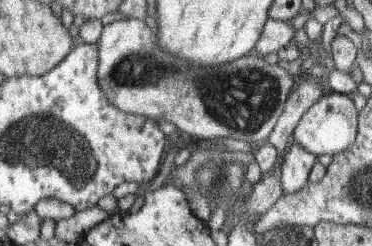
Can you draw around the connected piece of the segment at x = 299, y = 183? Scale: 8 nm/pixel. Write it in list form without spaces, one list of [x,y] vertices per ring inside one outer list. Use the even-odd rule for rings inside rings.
[[[292,140],[289,150],[286,151],[281,162],[280,180],[285,196],[298,192],[301,188],[304,188],[305,184],[309,183],[311,167],[317,160],[317,156],[301,148],[297,141]]]

